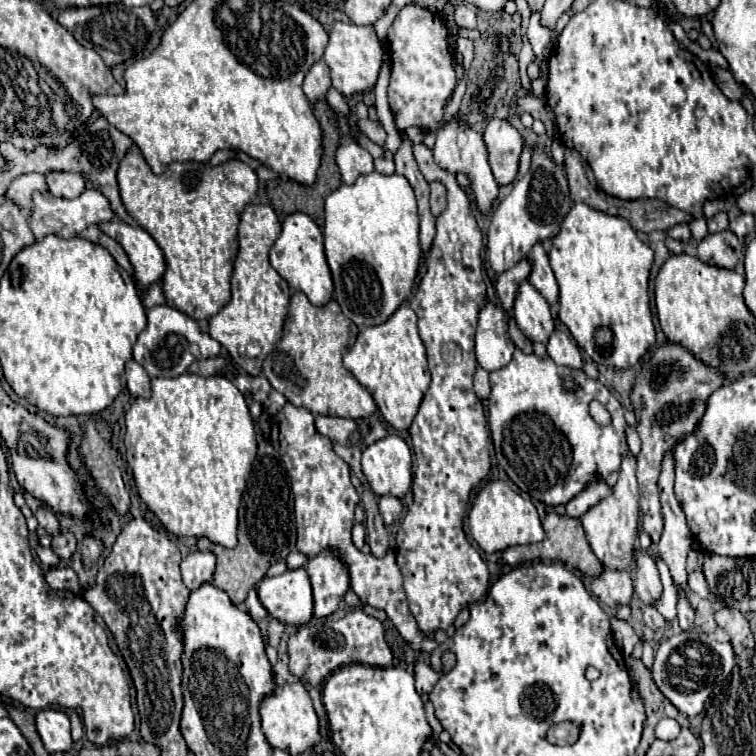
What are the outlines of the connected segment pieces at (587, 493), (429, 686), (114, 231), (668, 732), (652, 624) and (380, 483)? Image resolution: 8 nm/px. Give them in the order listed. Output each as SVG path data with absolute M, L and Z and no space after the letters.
M595 480L567 504L567 514L573 516L573 518L579 518L607 494L609 494L609 486L605 486L603 482Z
M425 662L415 664L415 688L419 694L429 694L439 680L439 674L431 670Z
M119 218L109 220L99 224L101 232L107 236L115 238L121 248L127 252L133 268L135 268L135 278L139 286L147 288L153 282L159 282L163 272L165 272L165 260L163 252L157 246L157 242L143 230L143 228L133 228Z
M661 718L657 722L657 726L655 726L655 736L659 740L673 740L679 734L679 728L681 726L677 724L677 720L673 720L673 718Z
M645 608L643 610L643 620L645 620L645 624L649 626L649 628L653 628L653 630L663 630L665 628L665 618L655 610L655 608Z
M389 434L383 440L377 440L365 448L363 458L361 458L361 470L363 470L371 490L377 496L391 494L391 496L401 498L411 486L411 450L403 438Z

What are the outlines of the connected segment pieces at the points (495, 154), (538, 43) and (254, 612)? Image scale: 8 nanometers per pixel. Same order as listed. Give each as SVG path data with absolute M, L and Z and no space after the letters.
M493 118L483 132L483 140L489 150L489 164L497 184L503 186L513 182L525 144L523 136L507 120Z
M532 12L529 18L529 25L527 28L527 38L533 46L533 52L535 52L535 58L537 58L537 64L545 64L547 58L545 58L545 46L549 44L549 38L551 38L551 30L545 28L541 24L541 18L539 12Z
M257 586L249 590L247 600L245 600L245 610L249 612L249 616L251 616L253 620L261 620L261 618L267 618L267 616L269 616L269 614L265 612L259 596L257 596Z

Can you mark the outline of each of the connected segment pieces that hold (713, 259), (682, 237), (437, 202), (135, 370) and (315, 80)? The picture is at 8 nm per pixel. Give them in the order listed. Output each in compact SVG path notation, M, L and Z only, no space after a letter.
M729 230L709 234L707 238L701 240L697 248L697 256L705 264L731 268L731 270L737 266L741 254L743 254L743 242L737 236L733 236L733 232Z
M679 224L679 226L673 226L669 230L669 236L679 240L679 242L687 242L687 240L691 240L691 230L689 230L687 224Z
M431 182L429 188L431 188L431 212L439 216L447 206L447 190L441 182Z
M129 360L125 364L125 382L133 396L143 396L143 398L151 396L151 378L135 360Z
M317 60L309 72L305 74L305 80L303 80L303 92L307 94L307 98L311 102L319 100L325 96L325 92L329 90L331 86L331 78L329 78L329 66L325 64L325 60Z

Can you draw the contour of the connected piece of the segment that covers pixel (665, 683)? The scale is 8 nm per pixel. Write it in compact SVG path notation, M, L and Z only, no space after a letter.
M681 632L677 636L669 636L661 642L655 652L655 664L651 668L651 676L665 694L665 698L683 714L683 716L697 716L703 708L707 698L711 696L715 684L723 682L733 670L733 650L731 644L717 642L705 632Z

